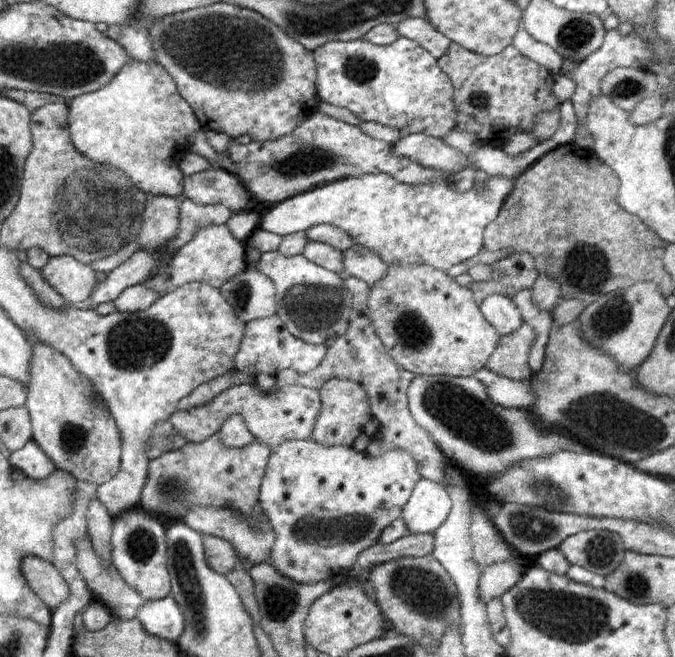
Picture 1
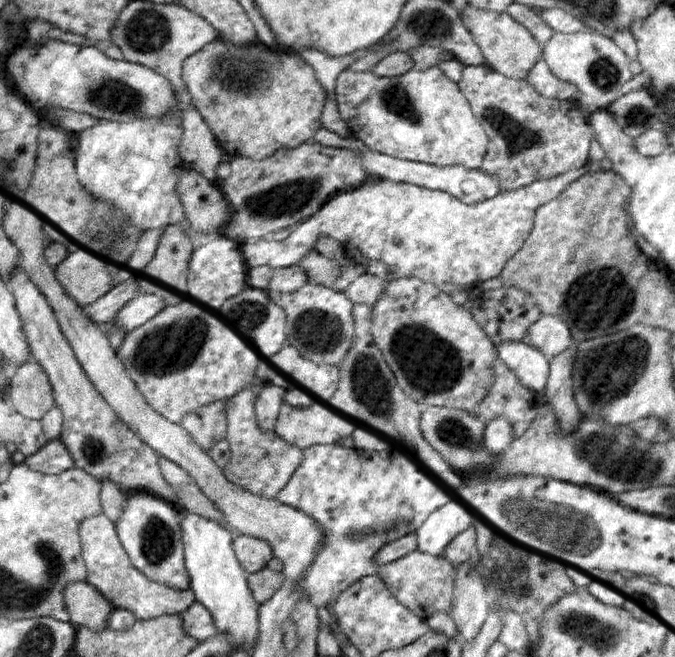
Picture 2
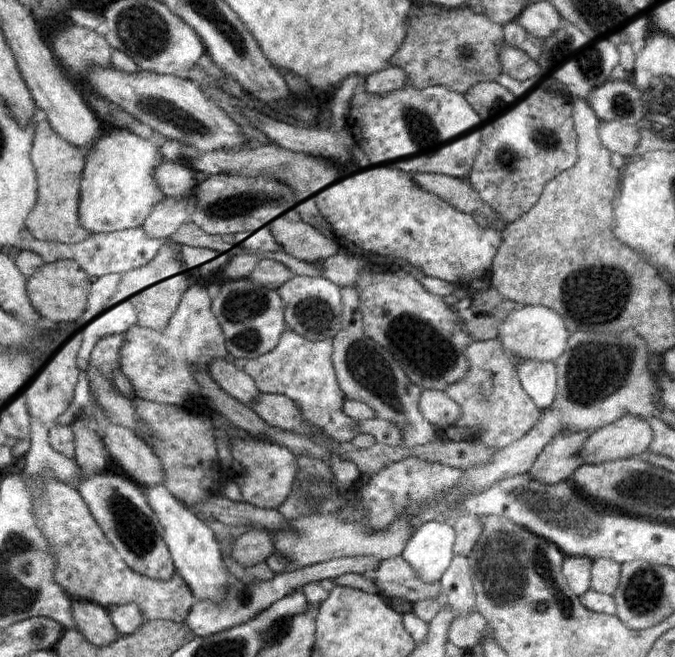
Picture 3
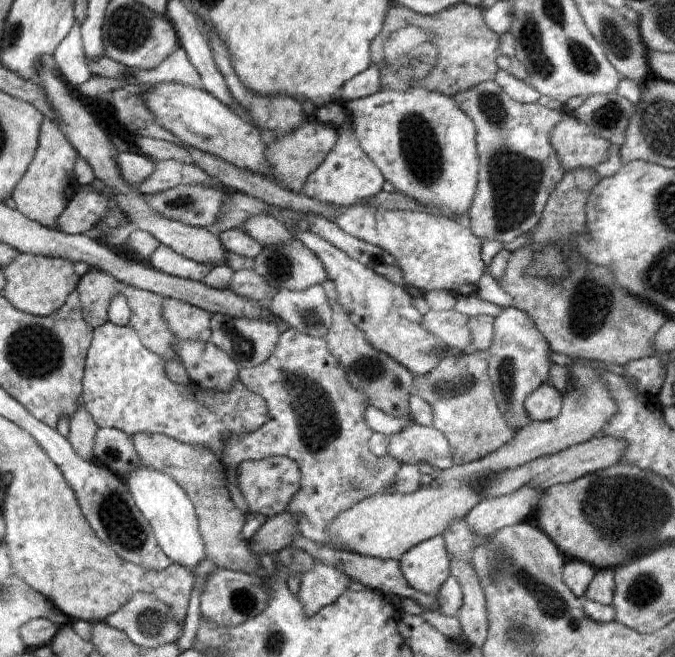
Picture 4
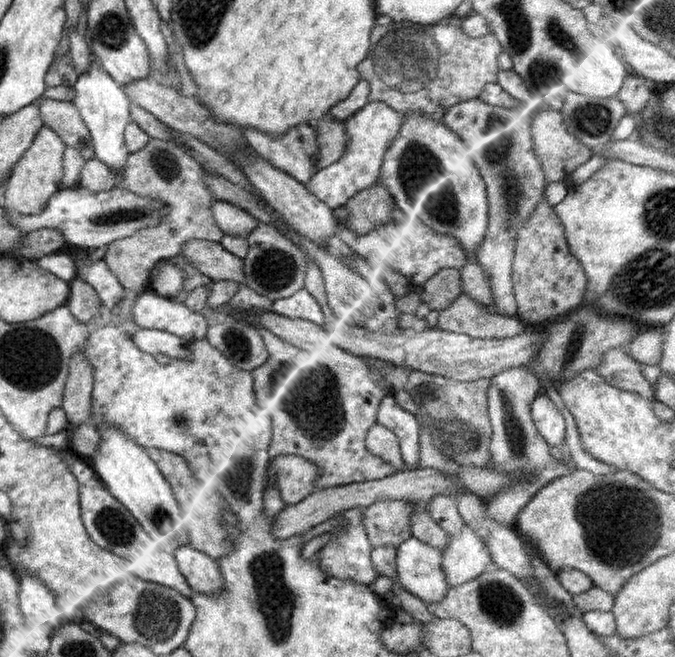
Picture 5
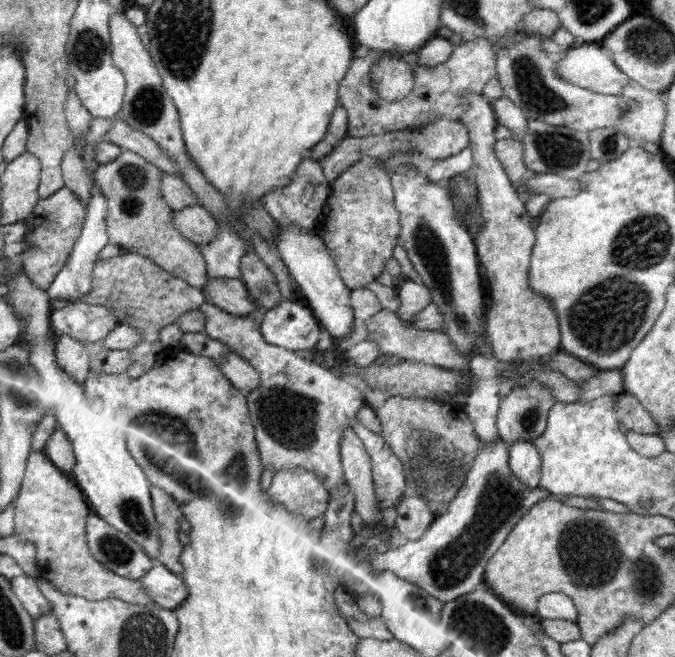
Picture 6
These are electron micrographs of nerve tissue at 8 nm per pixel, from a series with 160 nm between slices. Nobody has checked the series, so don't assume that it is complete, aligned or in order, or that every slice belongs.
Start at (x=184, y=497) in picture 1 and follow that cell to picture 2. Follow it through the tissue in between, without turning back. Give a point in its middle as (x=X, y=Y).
(x=261, y=464)

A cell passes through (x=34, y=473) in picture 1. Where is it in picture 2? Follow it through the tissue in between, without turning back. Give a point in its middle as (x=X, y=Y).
(x=54, y=459)

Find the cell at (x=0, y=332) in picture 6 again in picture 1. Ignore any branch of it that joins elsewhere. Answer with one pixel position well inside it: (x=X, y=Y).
(x=74, y=281)

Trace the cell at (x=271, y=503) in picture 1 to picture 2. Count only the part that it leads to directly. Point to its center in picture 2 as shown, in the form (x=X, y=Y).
(x=364, y=501)

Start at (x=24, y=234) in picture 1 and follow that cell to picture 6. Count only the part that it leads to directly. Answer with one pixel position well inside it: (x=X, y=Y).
(x=21, y=180)

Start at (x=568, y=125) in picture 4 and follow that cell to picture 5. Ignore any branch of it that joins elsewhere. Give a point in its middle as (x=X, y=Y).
(x=559, y=154)

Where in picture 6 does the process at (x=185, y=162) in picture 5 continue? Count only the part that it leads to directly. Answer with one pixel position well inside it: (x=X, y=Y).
(x=138, y=221)

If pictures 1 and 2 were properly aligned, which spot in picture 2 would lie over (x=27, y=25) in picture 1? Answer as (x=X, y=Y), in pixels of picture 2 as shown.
(x=48, y=47)

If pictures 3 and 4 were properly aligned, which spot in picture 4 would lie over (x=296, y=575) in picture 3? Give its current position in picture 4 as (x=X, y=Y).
(x=297, y=577)

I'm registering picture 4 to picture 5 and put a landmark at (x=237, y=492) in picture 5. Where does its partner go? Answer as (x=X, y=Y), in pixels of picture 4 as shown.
(x=234, y=496)

